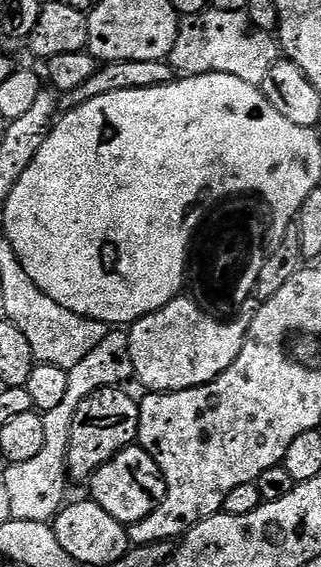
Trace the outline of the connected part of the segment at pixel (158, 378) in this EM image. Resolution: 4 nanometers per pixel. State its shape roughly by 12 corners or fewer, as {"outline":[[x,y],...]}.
{"outline":[[178,296],[128,331],[133,372],[170,394],[215,382],[246,327]]}

